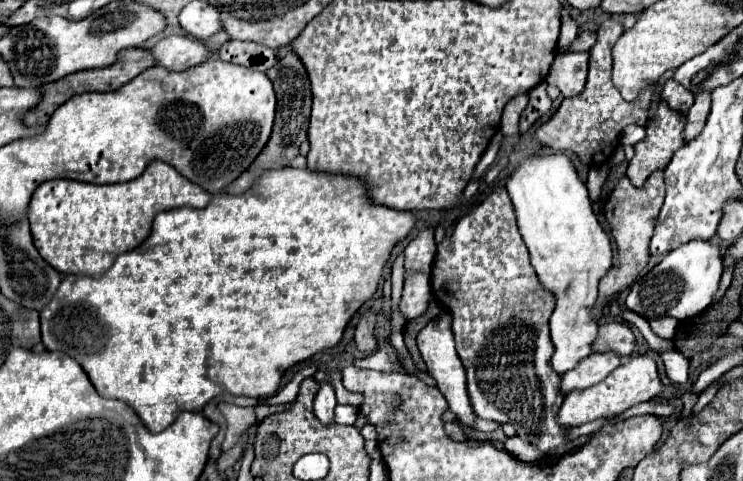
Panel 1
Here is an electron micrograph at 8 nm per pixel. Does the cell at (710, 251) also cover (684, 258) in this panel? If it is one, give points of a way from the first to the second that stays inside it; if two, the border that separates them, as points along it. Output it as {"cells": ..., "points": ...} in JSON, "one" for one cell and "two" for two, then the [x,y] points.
{"cells":"one","points":[[697,255]]}

